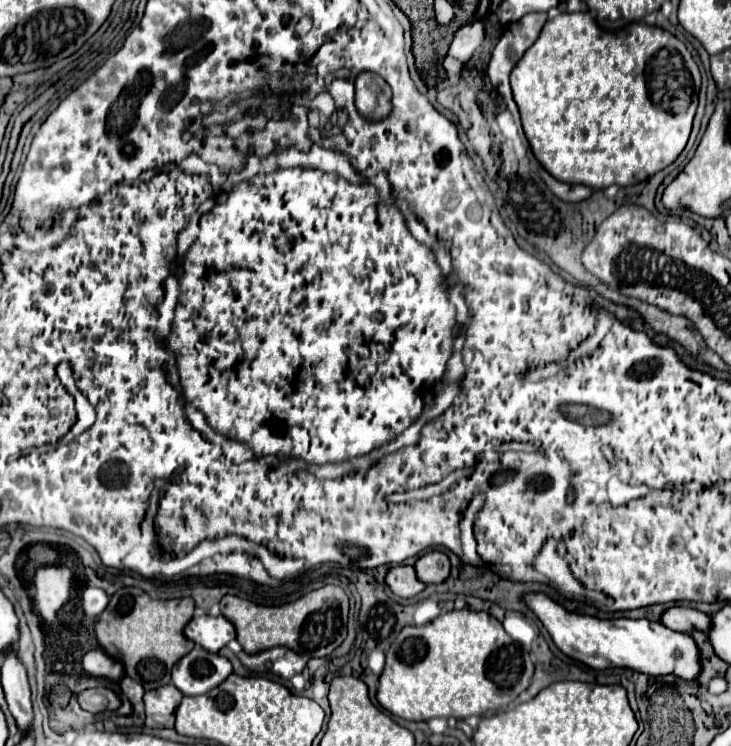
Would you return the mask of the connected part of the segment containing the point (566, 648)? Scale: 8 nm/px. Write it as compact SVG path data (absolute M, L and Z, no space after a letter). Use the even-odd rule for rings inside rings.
M526 593L524 603L534 611L534 615L542 621L542 625L552 635L556 647L594 669L610 669L610 667L630 667L640 673L668 675L674 673L682 679L696 679L700 673L698 649L688 633L678 633L662 623L654 623L648 619L598 619L592 615L580 615L568 611L564 605L558 605L552 597L544 593Z

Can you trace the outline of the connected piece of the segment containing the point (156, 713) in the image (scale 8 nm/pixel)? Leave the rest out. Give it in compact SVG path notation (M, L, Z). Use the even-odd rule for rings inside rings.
M164 685L144 693L146 727L174 727L174 715L182 701L182 693L174 685Z

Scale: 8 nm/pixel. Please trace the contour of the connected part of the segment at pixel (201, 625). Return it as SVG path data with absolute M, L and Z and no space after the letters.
M202 615L202 617L194 617L184 627L184 635L194 643L198 643L200 647L204 647L206 651L216 653L236 637L236 631L234 631L234 625L224 615L218 615L218 617Z

